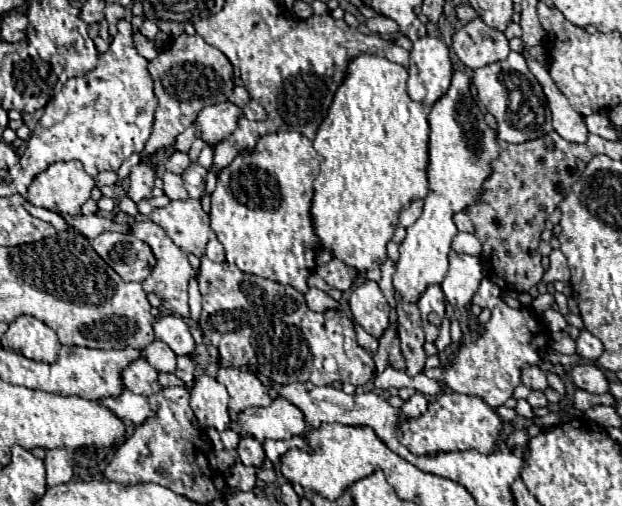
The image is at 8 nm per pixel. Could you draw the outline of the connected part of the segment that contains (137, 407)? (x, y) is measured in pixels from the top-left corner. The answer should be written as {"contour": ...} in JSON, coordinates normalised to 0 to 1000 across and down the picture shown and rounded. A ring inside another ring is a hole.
{"contour":[[[199,769],[199,773],[196,773],[193,781],[186,781],[186,785],[161,789],[158,796],[167,800],[167,804],[174,804],[186,824],[203,828],[203,832],[209,832],[209,836],[215,836],[215,840],[228,836],[235,824],[244,820],[235,785],[232,785],[232,781],[219,781],[219,777],[212,777],[209,769]]]}

